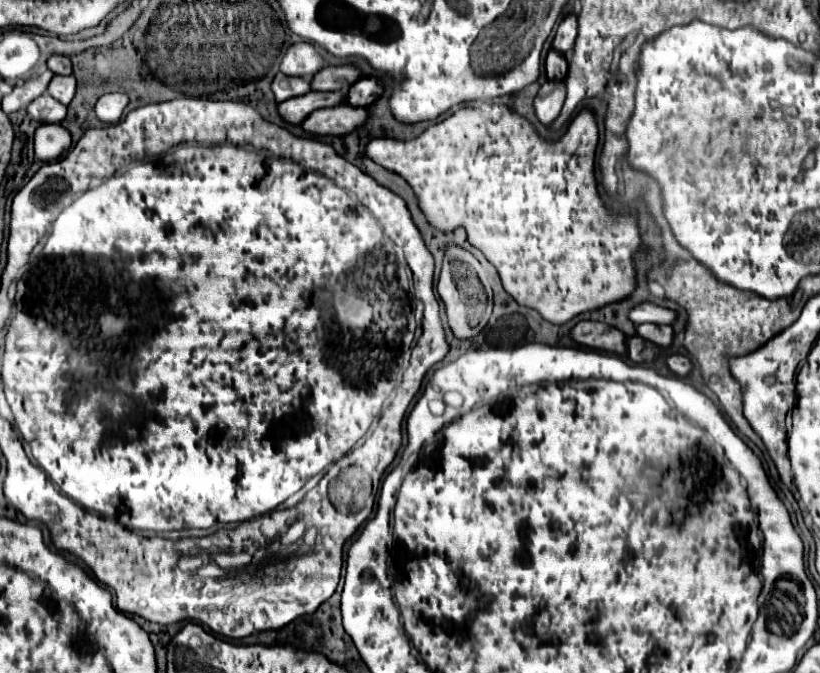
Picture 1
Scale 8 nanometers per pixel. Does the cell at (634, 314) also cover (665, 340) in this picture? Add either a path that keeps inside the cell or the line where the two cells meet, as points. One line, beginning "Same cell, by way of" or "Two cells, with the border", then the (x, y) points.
Two cells, with the border (636, 326), (643, 323), (654, 323), (657, 325), (671, 324)

